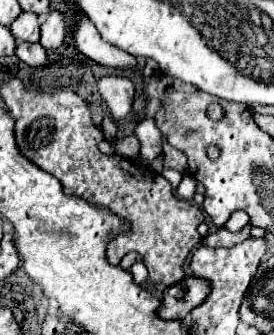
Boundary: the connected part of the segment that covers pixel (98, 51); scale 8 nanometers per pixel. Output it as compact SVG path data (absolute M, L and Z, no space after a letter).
M82 18L78 22L74 38L76 38L78 50L102 66L110 66L110 68L134 68L136 66L136 58L104 42L100 38L100 32L88 18Z

